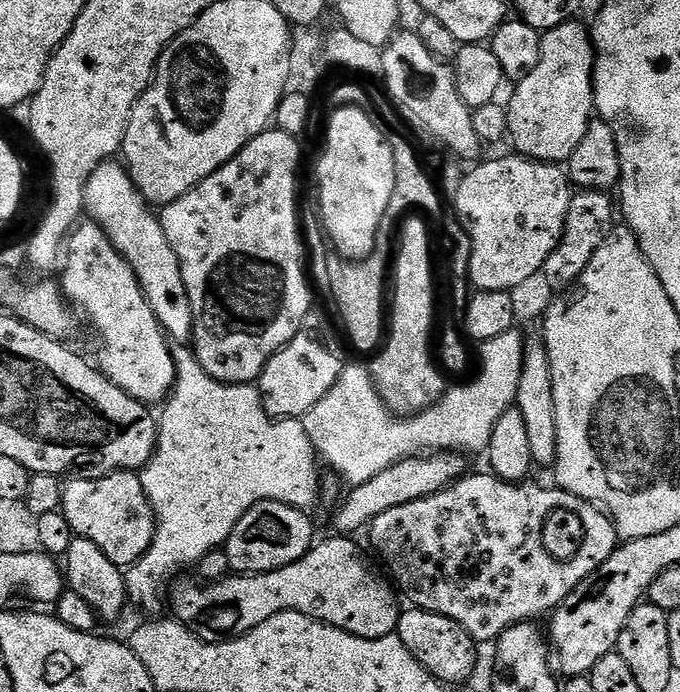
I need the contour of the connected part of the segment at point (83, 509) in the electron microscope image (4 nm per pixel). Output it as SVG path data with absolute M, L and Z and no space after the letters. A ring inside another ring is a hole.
M135 471L111 472L109 476L72 478L64 484L62 511L73 533L94 542L110 562L127 570L142 559L156 533L156 515Z

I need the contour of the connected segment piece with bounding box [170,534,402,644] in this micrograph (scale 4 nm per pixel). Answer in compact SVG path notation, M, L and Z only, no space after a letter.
M339 534L333 537L333 540L322 541L321 539L307 554L298 558L298 562L290 566L282 566L273 572L229 574L222 580L211 582L201 582L196 578L193 580L177 579L170 588L171 615L181 624L194 626L196 635L208 644L220 644L224 640L238 638L254 630L254 626L262 626L266 618L274 618L274 614L279 612L306 614L310 618L323 620L330 626L341 628L358 638L367 640L393 635L402 611L397 589L390 583L389 577L382 574L379 567L372 568L371 562L364 557L363 550L355 544L357 542L355 539L345 538Z

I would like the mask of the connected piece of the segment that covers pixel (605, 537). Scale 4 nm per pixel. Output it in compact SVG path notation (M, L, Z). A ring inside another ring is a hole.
M465 474L459 480L453 480L448 487L440 492L430 494L426 498L418 498L414 502L406 502L402 506L394 506L394 510L386 510L386 514L378 514L378 518L370 521L366 536L372 539L372 548L380 555L379 563L386 569L391 583L398 589L399 595L413 608L421 608L434 614L442 614L458 626L462 626L476 641L477 645L491 645L500 639L500 635L508 628L523 622L532 622L536 616L547 617L565 598L571 594L614 550L618 547L618 537L616 535L616 524L607 511L601 510L597 505L588 500L578 498L574 494L564 492L559 486L548 488L535 488L532 482L509 482L500 479L495 474L488 476L471 476Z

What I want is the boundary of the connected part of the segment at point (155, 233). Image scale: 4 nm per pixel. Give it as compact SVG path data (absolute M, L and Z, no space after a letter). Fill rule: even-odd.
M105 162L90 174L84 191L84 207L134 270L146 302L150 302L150 310L154 310L165 335L177 344L188 344L193 339L194 310L190 306L190 294L186 294L186 282L182 282L178 254L166 242L159 215L137 190L123 163Z

